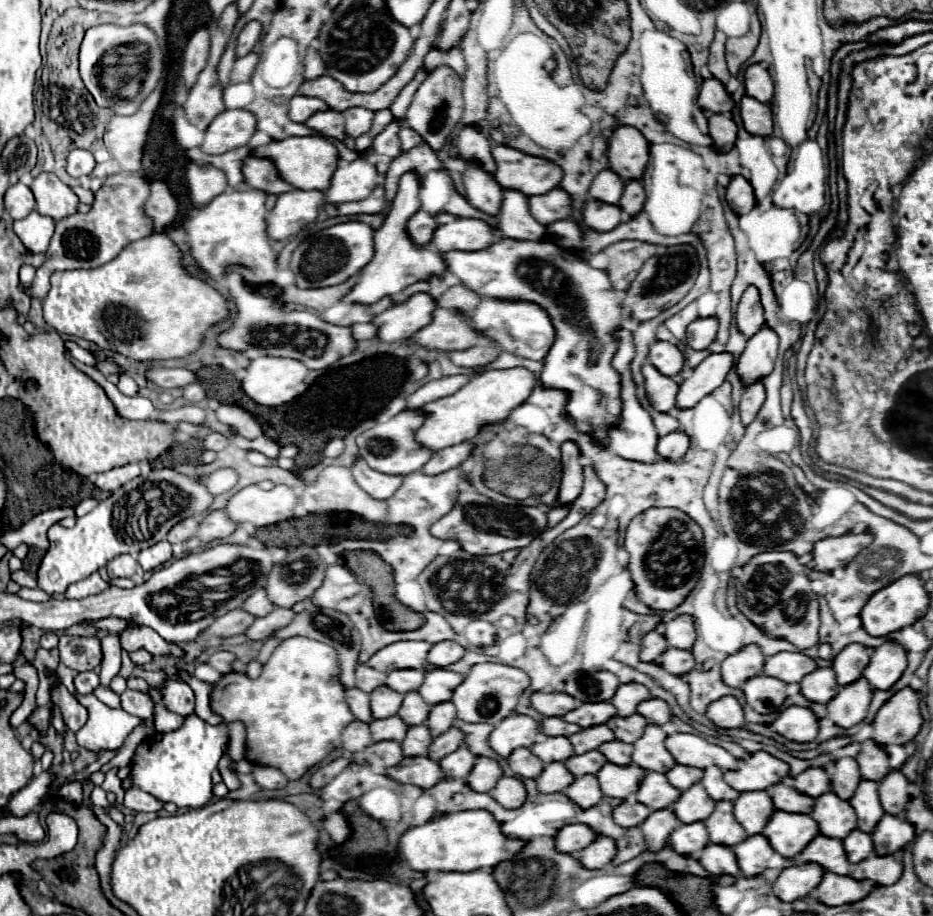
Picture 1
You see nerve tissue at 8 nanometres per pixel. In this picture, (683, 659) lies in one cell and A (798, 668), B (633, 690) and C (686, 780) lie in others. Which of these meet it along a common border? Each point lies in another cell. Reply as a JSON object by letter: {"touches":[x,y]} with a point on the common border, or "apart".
{"A":"apart","B":"apart","C":"apart"}

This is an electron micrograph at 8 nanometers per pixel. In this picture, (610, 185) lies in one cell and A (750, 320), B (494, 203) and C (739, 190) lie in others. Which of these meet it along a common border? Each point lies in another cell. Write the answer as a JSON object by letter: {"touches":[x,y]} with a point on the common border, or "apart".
{"A":"apart","B":"apart","C":"apart"}

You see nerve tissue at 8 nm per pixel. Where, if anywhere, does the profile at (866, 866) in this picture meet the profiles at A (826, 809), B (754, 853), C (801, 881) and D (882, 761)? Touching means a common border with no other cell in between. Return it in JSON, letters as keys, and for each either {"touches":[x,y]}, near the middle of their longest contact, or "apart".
{"A":"apart","B":"apart","C":"apart","D":"apart"}

